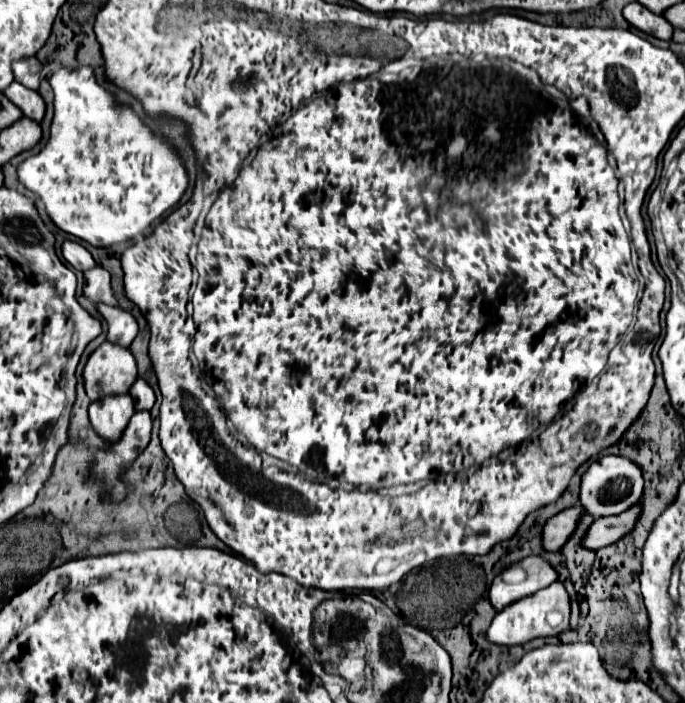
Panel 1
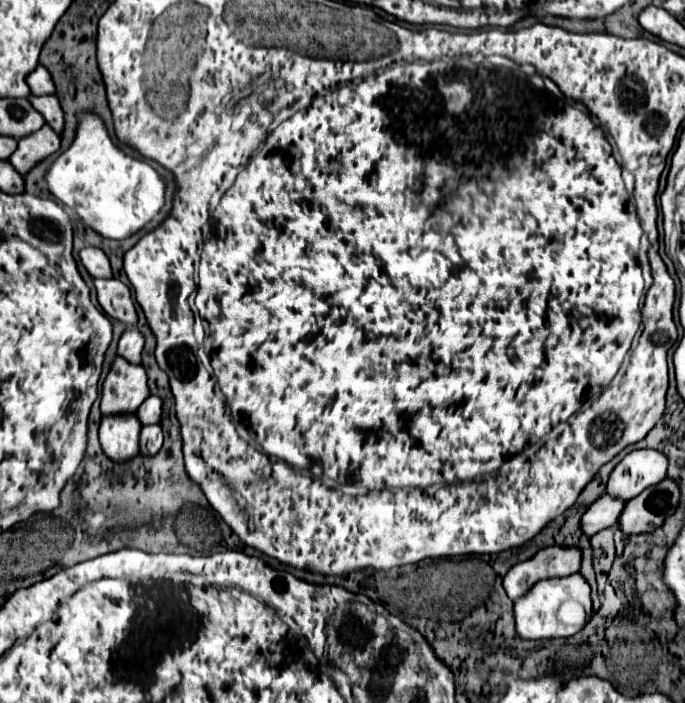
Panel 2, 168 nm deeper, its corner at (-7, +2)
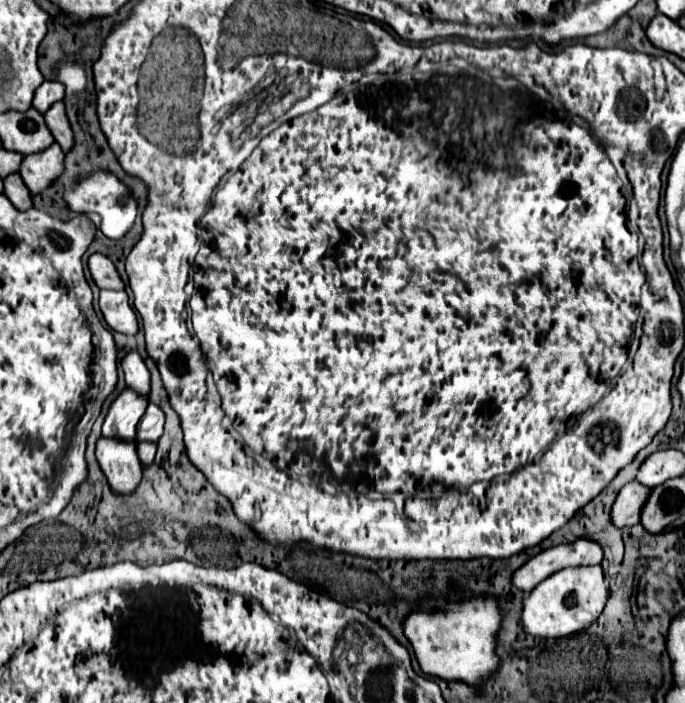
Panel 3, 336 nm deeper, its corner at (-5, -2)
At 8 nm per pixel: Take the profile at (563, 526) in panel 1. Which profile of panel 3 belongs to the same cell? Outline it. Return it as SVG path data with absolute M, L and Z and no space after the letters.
M635 481L627 483L619 493L617 499L611 505L609 521L613 527L629 527L639 523L639 509L643 507L643 501L647 499L649 489L643 489L641 485L635 485Z

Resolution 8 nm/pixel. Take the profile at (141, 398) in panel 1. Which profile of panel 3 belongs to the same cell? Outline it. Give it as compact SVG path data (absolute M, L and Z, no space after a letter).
M149 403L145 415L137 425L137 441L157 441L163 435L163 423L165 413L157 405Z

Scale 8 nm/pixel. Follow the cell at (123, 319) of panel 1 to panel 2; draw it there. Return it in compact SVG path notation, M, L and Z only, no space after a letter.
M131 327L119 339L119 355L125 357L129 363L141 365L141 351L143 351L143 335L135 327Z

